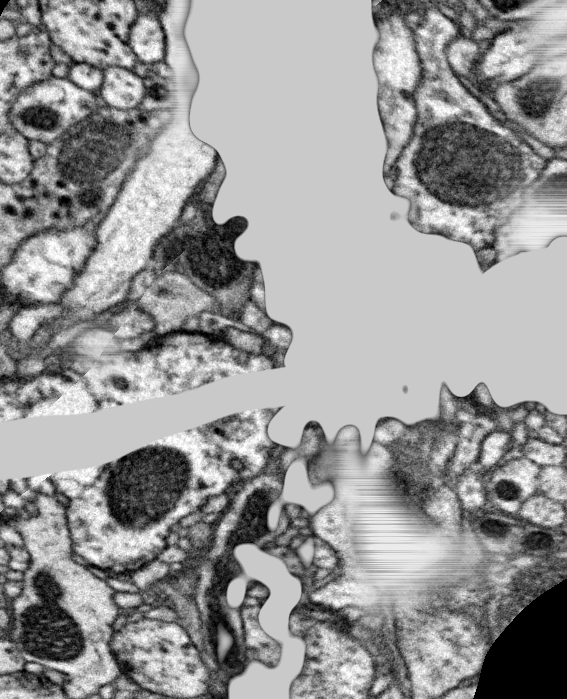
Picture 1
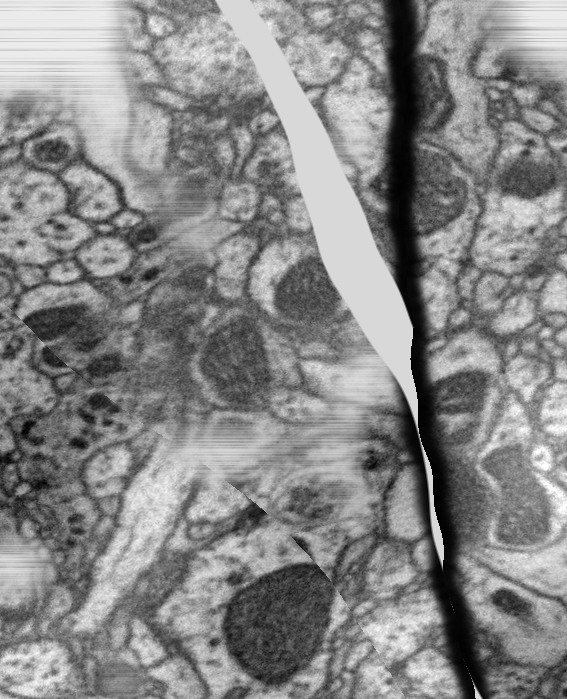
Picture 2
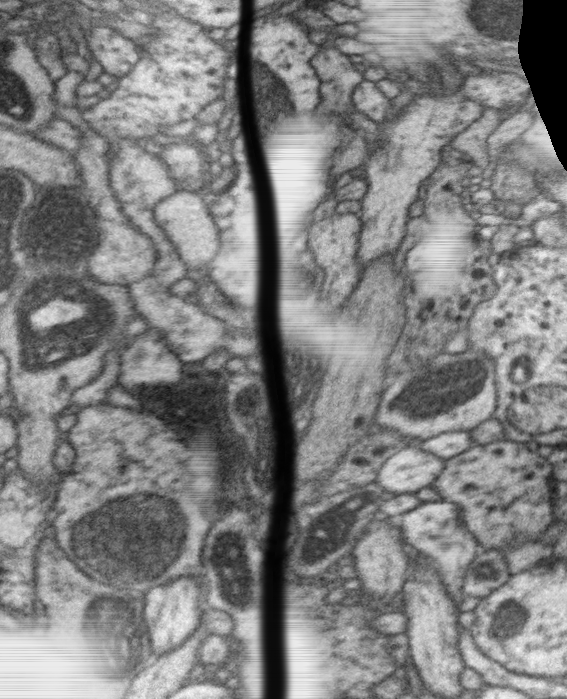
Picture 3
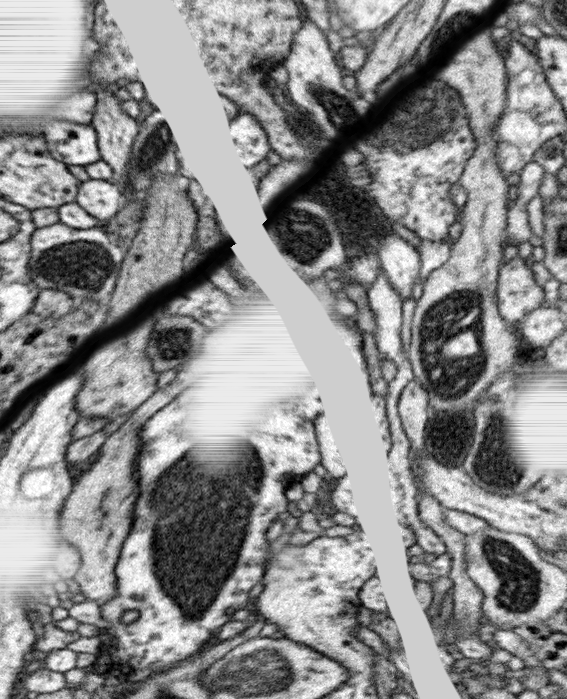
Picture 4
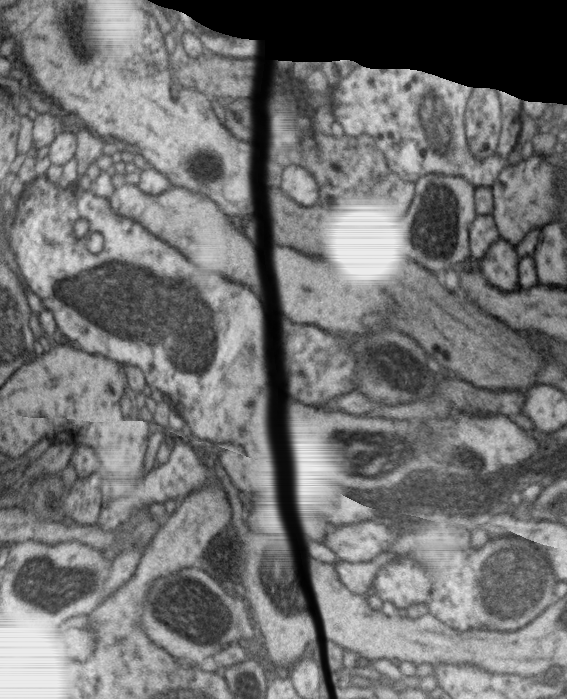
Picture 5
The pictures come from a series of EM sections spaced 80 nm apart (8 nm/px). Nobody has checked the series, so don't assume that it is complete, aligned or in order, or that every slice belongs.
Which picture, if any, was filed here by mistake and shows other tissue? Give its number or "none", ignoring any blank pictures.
none

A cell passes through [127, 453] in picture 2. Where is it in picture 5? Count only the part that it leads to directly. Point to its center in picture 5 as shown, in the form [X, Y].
[299, 184]

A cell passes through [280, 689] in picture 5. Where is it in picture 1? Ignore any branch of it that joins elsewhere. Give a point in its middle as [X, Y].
[541, 510]

